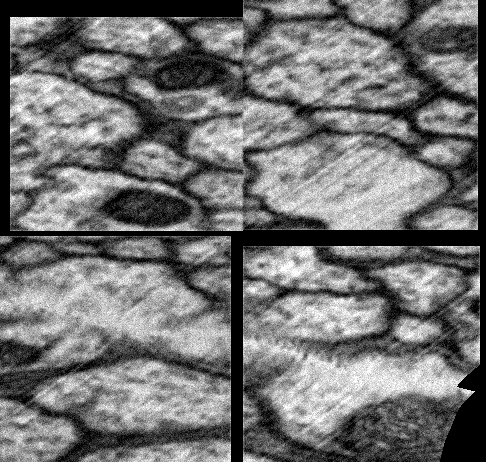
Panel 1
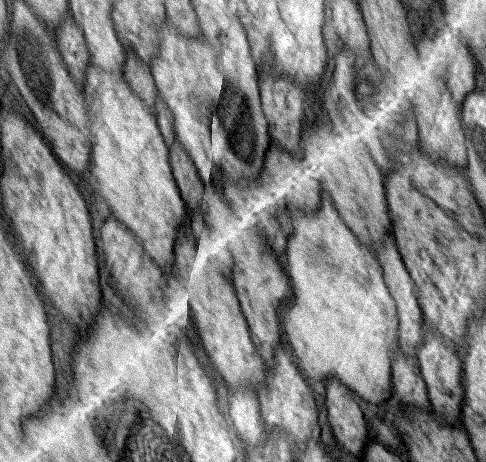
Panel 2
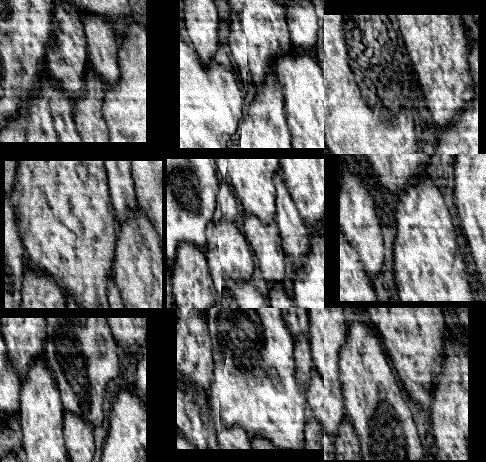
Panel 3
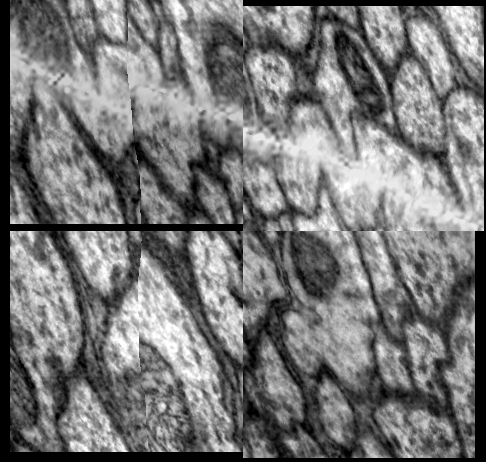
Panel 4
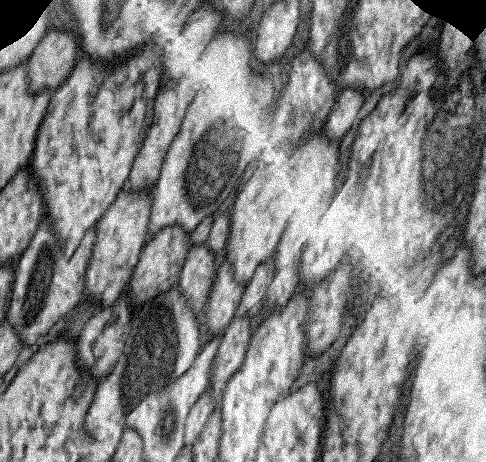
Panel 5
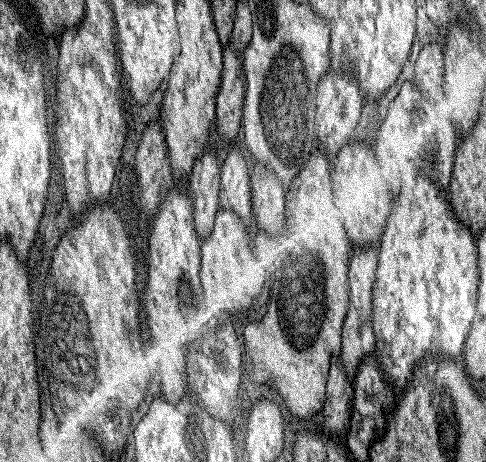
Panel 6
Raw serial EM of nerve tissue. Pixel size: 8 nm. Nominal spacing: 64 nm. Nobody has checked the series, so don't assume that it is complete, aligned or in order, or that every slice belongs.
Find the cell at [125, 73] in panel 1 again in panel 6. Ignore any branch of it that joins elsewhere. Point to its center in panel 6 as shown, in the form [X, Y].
[429, 66]

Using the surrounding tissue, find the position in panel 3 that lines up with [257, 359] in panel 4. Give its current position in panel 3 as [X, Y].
[270, 65]

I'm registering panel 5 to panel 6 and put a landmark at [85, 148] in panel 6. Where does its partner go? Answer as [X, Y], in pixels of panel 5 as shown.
[379, 357]

